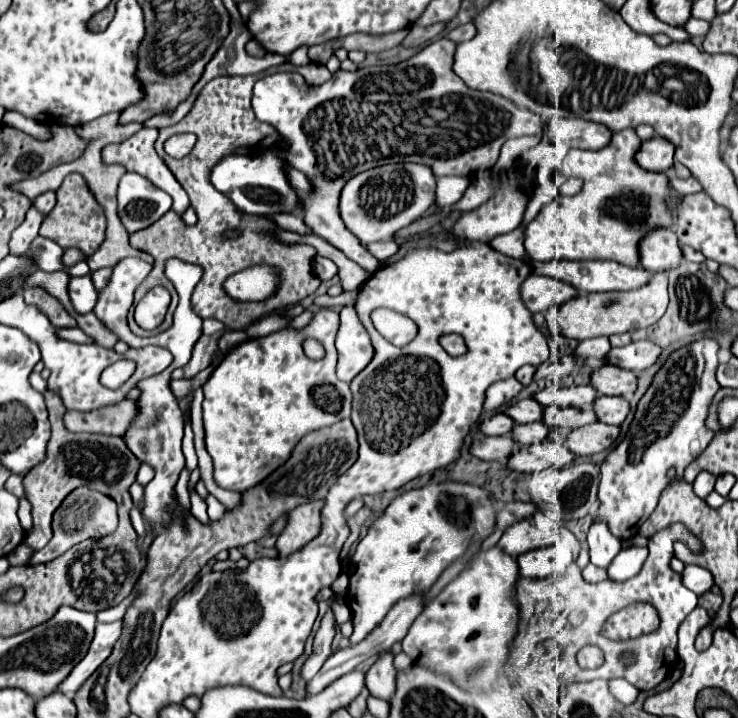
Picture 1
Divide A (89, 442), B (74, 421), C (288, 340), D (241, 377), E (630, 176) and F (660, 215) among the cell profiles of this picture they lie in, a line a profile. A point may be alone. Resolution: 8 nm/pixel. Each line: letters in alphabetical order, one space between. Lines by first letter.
A
B
C D
E F

